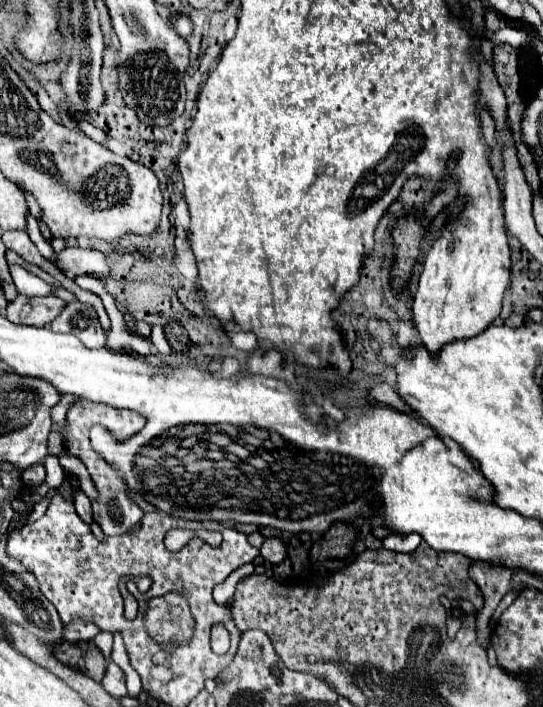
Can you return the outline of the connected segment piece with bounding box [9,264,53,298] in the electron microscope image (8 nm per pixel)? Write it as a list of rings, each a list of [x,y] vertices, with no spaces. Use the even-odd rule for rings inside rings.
[[[11,264],[11,276],[13,276],[13,282],[19,290],[19,294],[23,296],[51,296],[53,294],[53,286],[47,284],[45,280],[41,280],[39,276],[31,274],[29,270],[25,270],[21,264]]]

